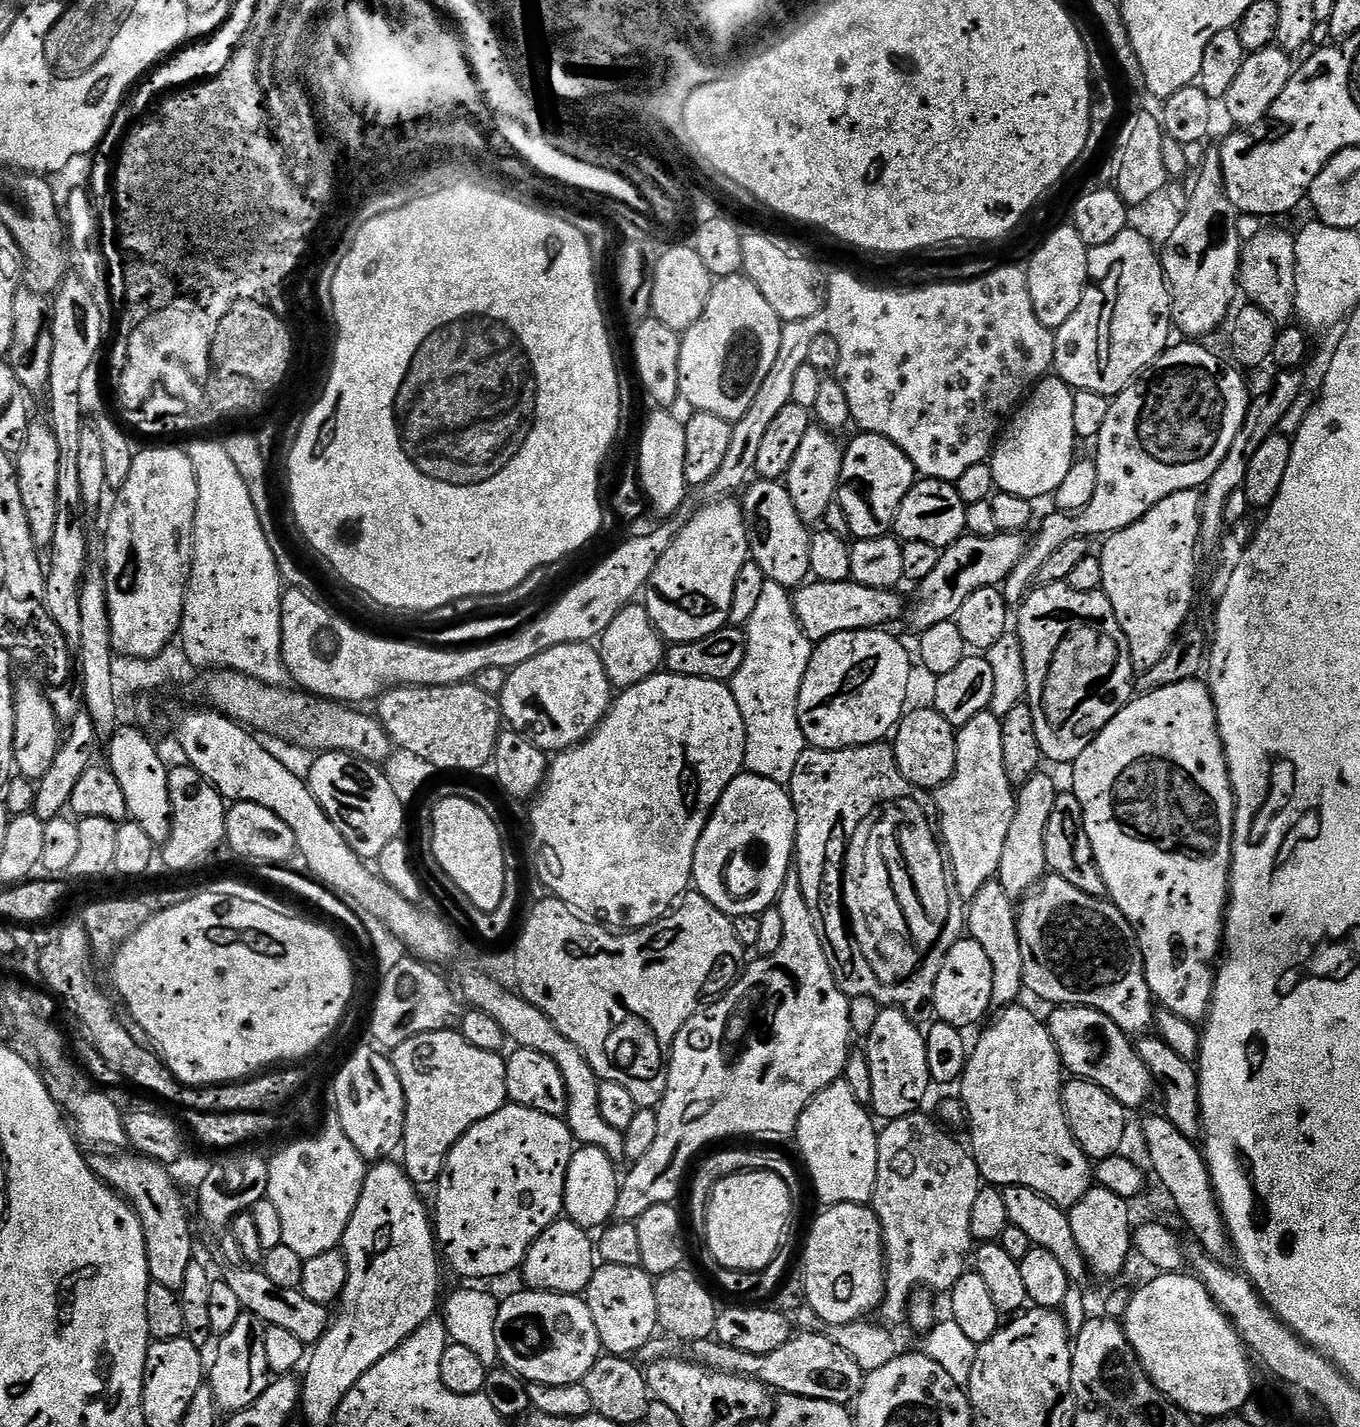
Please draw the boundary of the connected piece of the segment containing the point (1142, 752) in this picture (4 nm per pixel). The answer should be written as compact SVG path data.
M1197 678L1188 681L1177 682L1174 686L1162 686L1162 690L1154 690L1137 695L1122 710L1118 710L1118 714L1114 714L1114 718L1110 718L1110 722L1096 735L1096 739L1090 742L1090 746L1086 746L1086 750L1082 750L1082 754L1077 758L1075 764L1071 765L1072 784L1070 791L1078 798L1078 802L1082 802L1082 814L1084 815L1084 825L1086 826L1086 838L1090 838L1090 846L1094 850L1094 858L1098 870L1102 874L1102 882L1104 883L1104 891L1107 899L1116 905L1116 909L1128 919L1130 926L1136 932L1136 943L1140 945L1140 953L1144 959L1144 973L1146 974L1146 982L1150 986L1155 1003L1160 1008L1169 1008L1174 1014L1178 1014L1178 1018L1186 1018L1193 1022L1200 1022L1207 1017L1208 1010L1212 1006L1212 992L1216 989L1216 974L1218 971L1218 961L1222 956L1222 941L1224 938L1224 917L1228 906L1228 883L1232 880L1232 831L1234 830L1234 818L1236 817L1236 799L1232 793L1232 783L1230 782L1230 774L1228 773L1228 763L1224 757L1224 743L1220 740L1220 731L1216 725L1216 707L1212 701L1212 691L1208 688L1207 683L1203 679Z

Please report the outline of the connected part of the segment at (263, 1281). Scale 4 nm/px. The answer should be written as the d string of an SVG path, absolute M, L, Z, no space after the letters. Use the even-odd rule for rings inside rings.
M232 1266L227 1270L229 1272L223 1273L222 1278L228 1283L230 1290L234 1290L243 1311L257 1316L267 1327L278 1326L282 1330L287 1330L305 1346L311 1346L320 1341L330 1323L330 1312L325 1305L310 1302L310 1298L306 1298L306 1294L299 1288L276 1285L271 1278L266 1278L266 1274L259 1267Z

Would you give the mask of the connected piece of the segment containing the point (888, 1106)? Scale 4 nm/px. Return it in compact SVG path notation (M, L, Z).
M895 1006L881 1007L878 1014L878 1022L874 1025L874 1030L866 1038L866 1051L870 1062L870 1090L872 1091L871 1111L877 1117L881 1116L881 1121L887 1122L897 1120L903 1116L909 1116L911 1112L917 1111L921 1107L920 1103L928 1096L928 1088L932 1084L930 1066L926 1066L926 1042L925 1033L916 1029L916 1024L909 1013Z

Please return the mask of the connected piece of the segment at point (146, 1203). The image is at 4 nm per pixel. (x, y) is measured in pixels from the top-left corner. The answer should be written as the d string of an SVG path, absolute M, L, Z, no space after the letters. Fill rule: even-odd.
M101 1152L87 1157L88 1165L101 1181L115 1189L132 1205L142 1222L146 1238L148 1274L153 1283L179 1292L186 1269L194 1259L194 1244L184 1200L165 1165L146 1156Z

